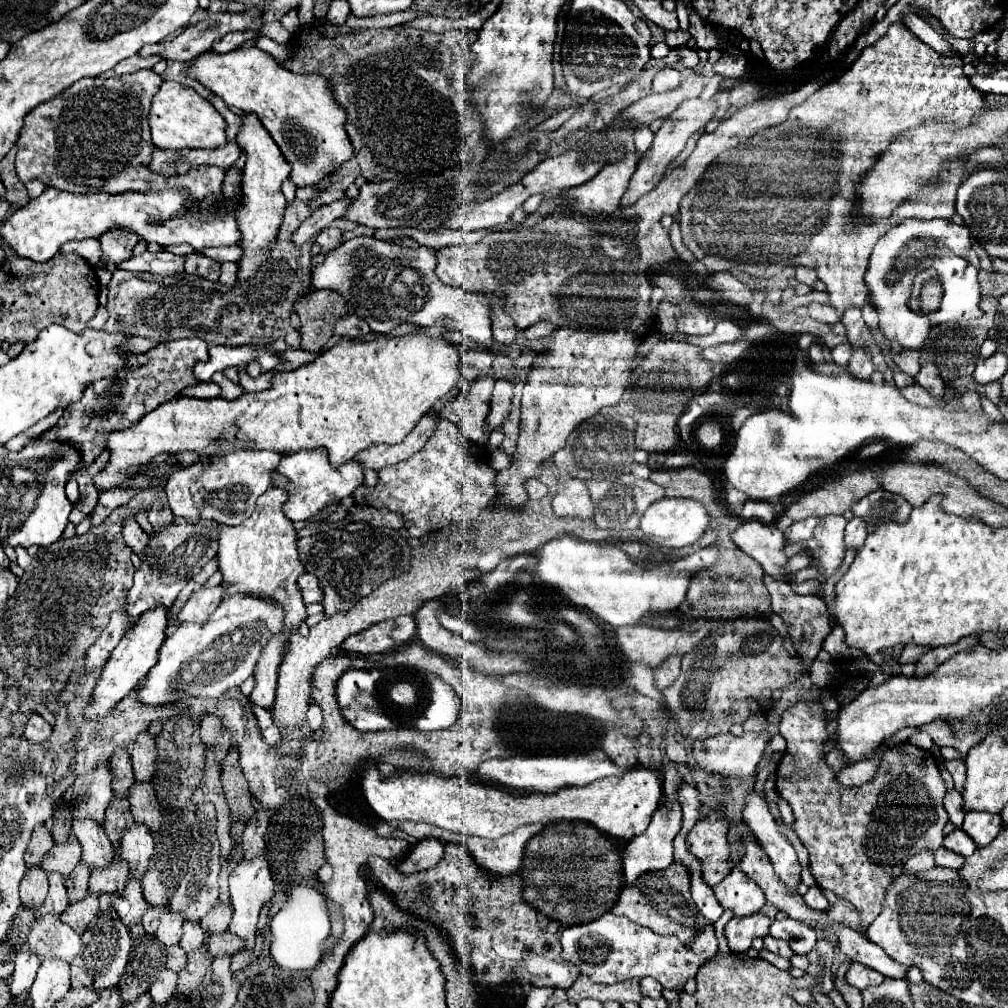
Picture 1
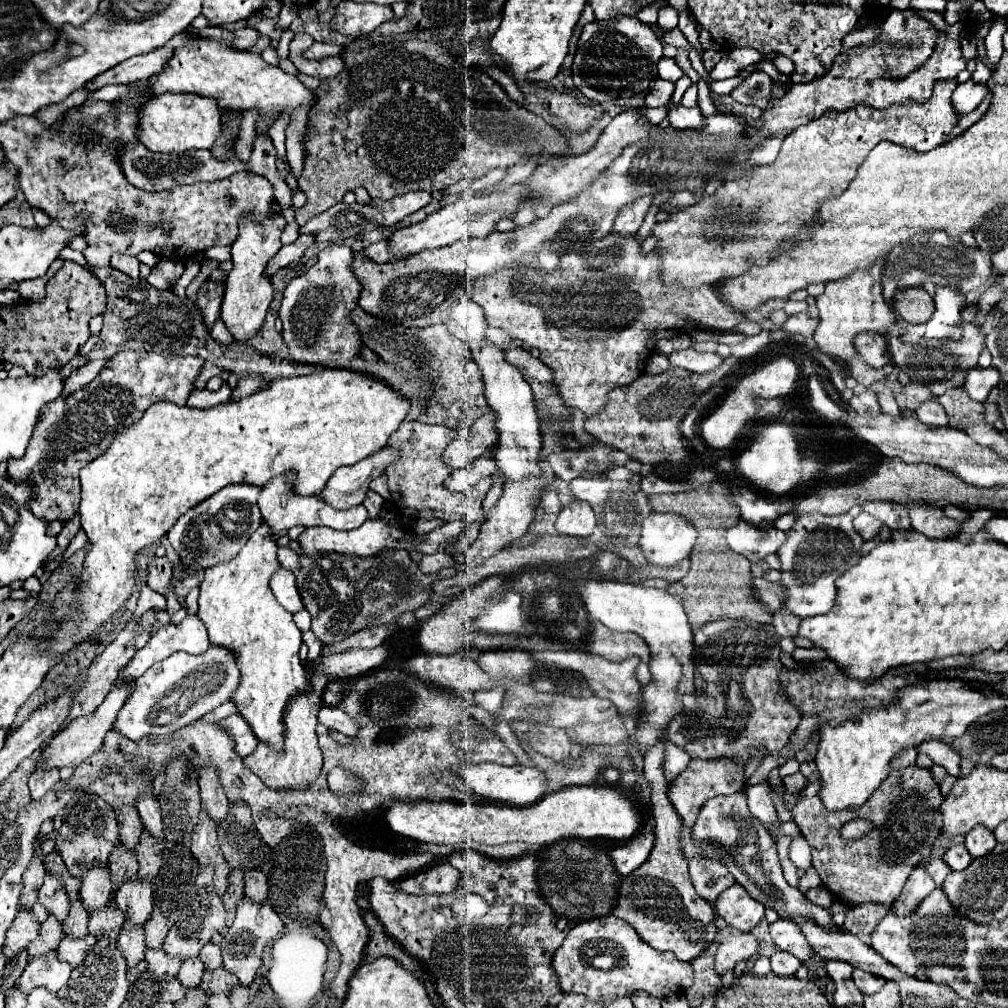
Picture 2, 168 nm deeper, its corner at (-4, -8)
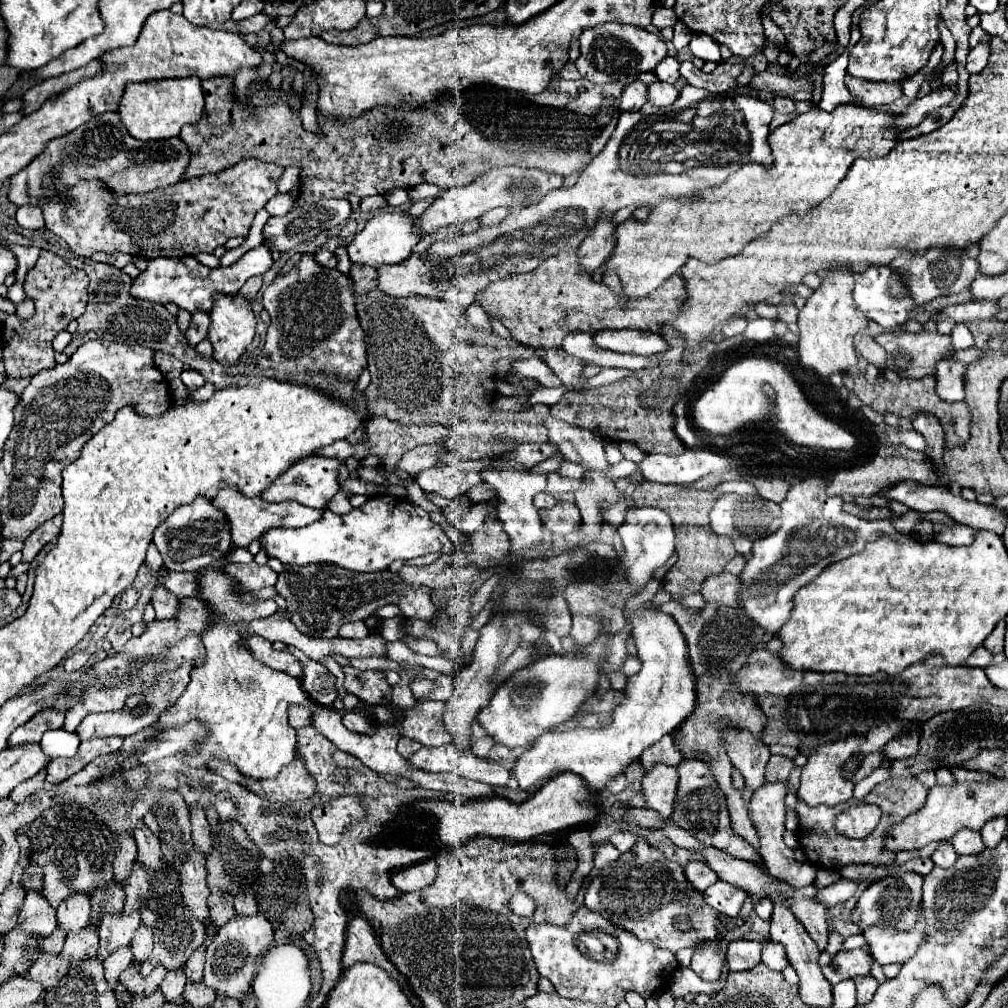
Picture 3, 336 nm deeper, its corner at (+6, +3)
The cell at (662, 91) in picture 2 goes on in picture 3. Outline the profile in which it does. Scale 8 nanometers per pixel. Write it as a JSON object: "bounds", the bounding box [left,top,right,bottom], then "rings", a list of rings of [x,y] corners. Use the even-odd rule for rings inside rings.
{"bounds":[620,81,648,111],"rings":[[[632,81],[630,85],[626,85],[626,89],[622,93],[620,109],[622,111],[638,111],[646,101],[648,101],[646,99],[646,85],[642,81]]]}

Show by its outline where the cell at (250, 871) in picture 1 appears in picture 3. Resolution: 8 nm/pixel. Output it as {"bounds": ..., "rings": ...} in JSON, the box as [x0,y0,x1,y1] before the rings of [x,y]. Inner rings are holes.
{"bounds":[204,915,274,1001],"rings":[[[262,915],[254,917],[234,917],[230,923],[220,927],[214,935],[214,943],[206,951],[206,967],[204,967],[204,983],[214,989],[218,995],[226,995],[242,1001],[242,997],[250,991],[254,981],[258,957],[262,957],[274,943],[274,931],[268,919]]]}

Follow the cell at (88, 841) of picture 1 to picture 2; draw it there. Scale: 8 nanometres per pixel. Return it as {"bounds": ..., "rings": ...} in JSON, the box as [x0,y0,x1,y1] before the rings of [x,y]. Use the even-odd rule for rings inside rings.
{"bounds":[80,866,114,910],"rings":[[[92,866],[92,870],[88,870],[88,874],[84,874],[82,888],[80,888],[80,896],[86,904],[86,908],[88,910],[102,908],[112,898],[112,886],[114,886],[114,882],[110,876],[110,868]]]}

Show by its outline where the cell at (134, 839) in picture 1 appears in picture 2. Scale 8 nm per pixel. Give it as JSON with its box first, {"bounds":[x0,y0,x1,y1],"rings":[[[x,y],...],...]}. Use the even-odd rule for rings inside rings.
{"bounds":[114,876,152,924],"rings":[[[140,876],[126,880],[116,890],[114,900],[132,924],[144,924],[152,914],[152,882]]]}

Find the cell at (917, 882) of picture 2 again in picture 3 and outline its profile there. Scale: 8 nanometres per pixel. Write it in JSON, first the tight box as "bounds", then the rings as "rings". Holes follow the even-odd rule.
{"bounds":[850,873,922,931],"rings":[[[902,873],[896,881],[878,881],[872,883],[858,899],[854,913],[850,913],[852,923],[856,923],[860,929],[866,927],[898,927],[898,931],[910,931],[914,929],[914,923],[918,921],[918,907],[922,901],[922,875],[918,873]]]}

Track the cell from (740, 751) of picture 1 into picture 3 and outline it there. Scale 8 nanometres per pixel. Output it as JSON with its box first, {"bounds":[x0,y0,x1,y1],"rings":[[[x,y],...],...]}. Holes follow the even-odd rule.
{"bounds":[642,765,678,819],"rings":[[[656,765],[642,779],[642,797],[646,807],[656,811],[662,819],[668,819],[674,809],[674,795],[678,787],[676,767]]]}

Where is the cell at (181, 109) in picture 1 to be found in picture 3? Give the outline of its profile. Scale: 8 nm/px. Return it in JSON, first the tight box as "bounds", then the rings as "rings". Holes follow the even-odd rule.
{"bounds":[118,79,204,141],"rings":[[[160,79],[160,81],[142,81],[128,83],[118,105],[118,115],[128,133],[140,141],[152,139],[170,139],[178,137],[182,125],[196,123],[204,111],[204,95],[200,79]]]}

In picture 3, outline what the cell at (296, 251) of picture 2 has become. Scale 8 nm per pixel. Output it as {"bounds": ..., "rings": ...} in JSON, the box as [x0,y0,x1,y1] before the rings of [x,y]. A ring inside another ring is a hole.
{"bounds":[130,245,272,313],"rings":[[[258,245],[250,249],[244,257],[240,257],[234,265],[230,267],[218,267],[218,269],[208,269],[204,267],[196,257],[182,257],[182,259],[150,259],[148,269],[142,271],[136,279],[132,279],[130,295],[142,301],[152,301],[152,303],[174,303],[180,309],[186,309],[190,313],[212,311],[212,297],[216,293],[224,295],[234,295],[250,277],[254,275],[264,275],[272,267],[272,253],[268,247]]]}

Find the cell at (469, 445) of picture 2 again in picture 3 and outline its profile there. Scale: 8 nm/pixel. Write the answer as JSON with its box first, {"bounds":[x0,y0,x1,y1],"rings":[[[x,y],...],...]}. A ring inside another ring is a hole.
{"bounds":[396,445,446,475],"rings":[[[420,445],[408,453],[402,455],[402,459],[398,461],[396,469],[410,473],[410,475],[418,475],[424,469],[430,469],[434,465],[438,465],[438,451],[444,451],[446,445]]]}

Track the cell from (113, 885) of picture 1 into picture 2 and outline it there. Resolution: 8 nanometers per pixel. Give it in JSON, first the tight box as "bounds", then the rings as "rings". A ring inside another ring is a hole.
{"bounds":[88,900,124,940],"rings":[[[110,900],[104,910],[96,910],[90,914],[88,930],[92,936],[110,936],[112,940],[116,940],[122,924],[124,924],[124,916],[120,916],[114,900]]]}

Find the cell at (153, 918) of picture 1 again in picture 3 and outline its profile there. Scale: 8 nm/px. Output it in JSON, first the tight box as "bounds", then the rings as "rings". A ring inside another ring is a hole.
{"bounds":[120,963,166,997],"rings":[[[132,963],[124,973],[122,973],[122,977],[120,977],[120,983],[126,987],[126,991],[130,993],[130,995],[134,995],[134,997],[148,997],[148,995],[152,995],[158,987],[160,987],[160,983],[164,981],[164,977],[166,977],[166,969],[164,967],[156,967],[156,969],[152,969],[152,973],[148,975],[148,977],[142,977],[140,975],[140,971],[138,971],[138,965],[136,963]]]}

